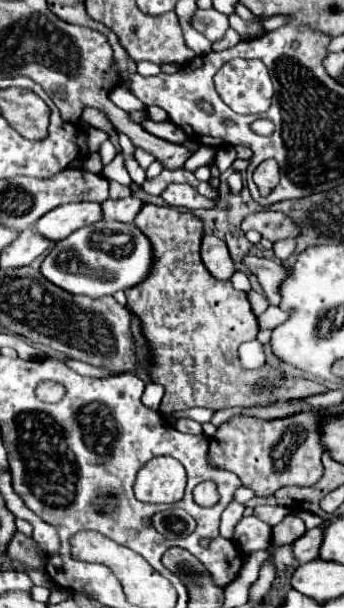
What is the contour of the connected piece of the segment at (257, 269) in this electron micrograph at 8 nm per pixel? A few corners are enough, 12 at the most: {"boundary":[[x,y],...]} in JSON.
{"boundary":[[245,256],[269,304],[279,306],[279,286],[291,268],[267,258]]}

